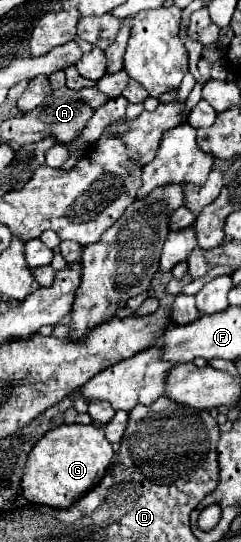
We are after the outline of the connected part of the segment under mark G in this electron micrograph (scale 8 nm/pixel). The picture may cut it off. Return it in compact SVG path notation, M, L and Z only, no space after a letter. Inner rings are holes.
M59 425L45 433L29 453L29 461L23 473L23 493L29 501L67 509L93 489L105 475L113 459L113 447L107 441L103 427L99 425Z

